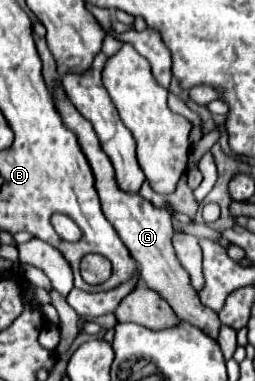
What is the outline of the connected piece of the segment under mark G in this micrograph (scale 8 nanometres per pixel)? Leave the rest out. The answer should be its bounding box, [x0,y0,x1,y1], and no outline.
[57,87,221,337]

